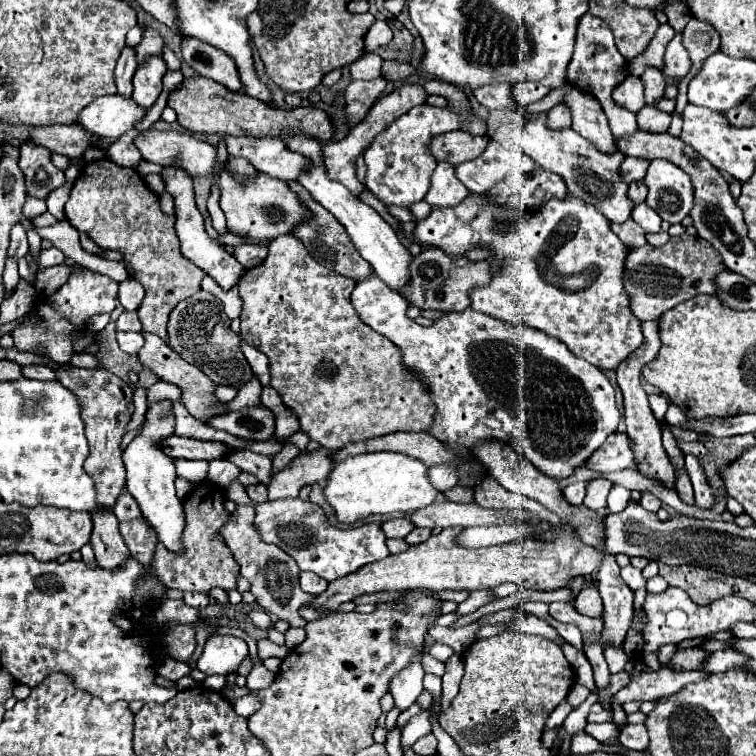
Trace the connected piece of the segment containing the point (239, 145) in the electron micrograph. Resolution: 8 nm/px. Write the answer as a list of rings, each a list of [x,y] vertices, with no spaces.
[[[224,135],[224,143],[228,149],[228,155],[244,157],[252,161],[252,165],[276,179],[292,181],[298,179],[298,173],[302,173],[308,167],[308,159],[302,155],[286,149],[278,137],[232,137]]]

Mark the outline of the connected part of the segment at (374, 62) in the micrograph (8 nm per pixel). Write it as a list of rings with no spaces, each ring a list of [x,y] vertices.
[[[376,53],[362,55],[358,61],[350,65],[350,73],[352,73],[352,79],[372,81],[382,75],[382,57],[378,57]]]

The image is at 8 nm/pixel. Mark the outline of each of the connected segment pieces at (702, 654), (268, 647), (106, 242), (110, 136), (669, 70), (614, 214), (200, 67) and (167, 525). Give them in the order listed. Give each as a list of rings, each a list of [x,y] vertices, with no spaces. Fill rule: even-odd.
[[[678,649],[672,657],[672,661],[668,661],[668,667],[674,671],[692,671],[692,669],[700,669],[704,659],[708,657],[706,651],[702,649]]]
[[[260,639],[258,641],[260,643],[260,659],[264,661],[264,659],[268,659],[268,657],[278,657],[278,659],[284,659],[288,653],[290,653],[290,649],[288,647],[280,647],[280,645],[274,645],[270,639]]]
[[[106,159],[84,165],[82,175],[74,183],[66,203],[66,219],[80,233],[86,233],[102,251],[124,253],[124,263],[130,277],[140,281],[146,289],[144,301],[138,309],[144,331],[166,339],[164,333],[168,313],[176,307],[178,301],[200,291],[204,273],[180,257],[180,247],[172,229],[172,215],[164,215],[160,211],[158,195],[152,193],[146,183],[142,183],[140,173],[126,167],[118,169],[118,165]],[[90,167],[94,167],[98,175],[92,175]]]
[[[106,95],[86,105],[76,123],[92,135],[92,143],[98,149],[108,149],[120,135],[134,129],[134,123],[140,121],[144,113],[146,111],[132,103],[130,97],[124,99],[120,95]]]
[[[678,33],[666,47],[662,73],[664,77],[668,77],[668,81],[680,81],[682,77],[688,75],[690,65],[692,63],[688,61],[688,55],[684,53],[684,45],[680,45],[680,33]]]
[[[526,115],[526,125],[524,125],[524,153],[530,155],[538,167],[544,171],[558,173],[568,187],[568,193],[584,199],[586,203],[594,205],[604,213],[612,223],[624,223],[630,219],[630,213],[634,209],[634,203],[628,199],[628,185],[624,183],[620,175],[620,163],[624,161],[622,153],[604,153],[598,151],[590,141],[580,137],[572,129],[560,129],[560,131],[550,131],[546,127],[546,115]]]
[[[194,37],[182,39],[182,57],[184,61],[204,77],[210,77],[218,83],[222,83],[230,91],[240,91],[242,83],[236,73],[236,65],[224,57],[224,53],[218,53],[218,49],[212,49],[210,45],[204,45],[204,41],[198,41]]]
[[[170,401],[154,403],[146,413],[146,421],[144,421],[140,435],[124,449],[122,459],[124,459],[124,467],[126,467],[126,489],[136,499],[142,517],[152,525],[152,529],[158,535],[158,541],[168,551],[182,553],[184,551],[184,545],[182,545],[184,509],[182,509],[182,501],[176,497],[176,489],[174,489],[174,479],[176,479],[174,459],[164,457],[164,453],[160,453],[160,447],[156,445],[156,441],[160,441],[160,437],[170,437],[172,433],[174,433],[174,415],[172,415]]]

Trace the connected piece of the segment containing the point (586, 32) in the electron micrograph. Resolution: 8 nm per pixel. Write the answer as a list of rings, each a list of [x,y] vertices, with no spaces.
[[[586,13],[580,19],[580,23],[578,23],[574,57],[572,57],[570,65],[568,65],[568,81],[574,87],[578,87],[580,91],[590,93],[590,95],[594,95],[600,101],[600,105],[602,105],[602,109],[604,109],[604,113],[608,117],[608,123],[610,123],[610,129],[612,129],[612,135],[614,137],[636,133],[636,129],[638,129],[634,113],[630,113],[628,109],[620,107],[612,99],[612,91],[626,79],[626,75],[628,75],[628,71],[626,71],[626,59],[616,49],[614,35],[612,35],[608,23],[602,21],[600,17],[594,17],[594,15]]]

